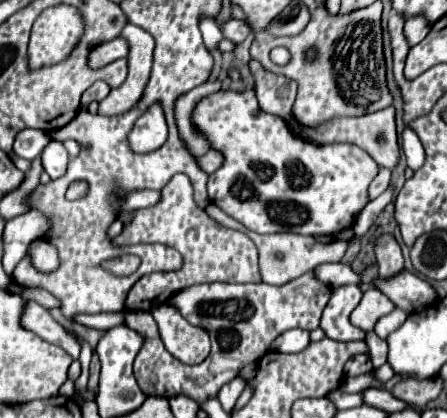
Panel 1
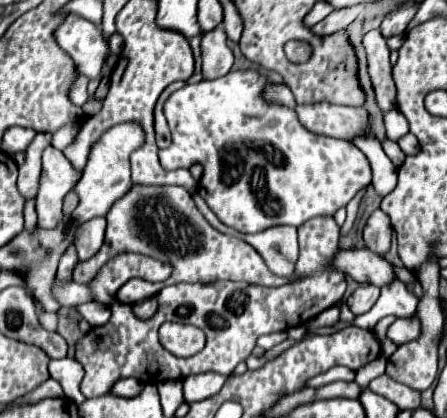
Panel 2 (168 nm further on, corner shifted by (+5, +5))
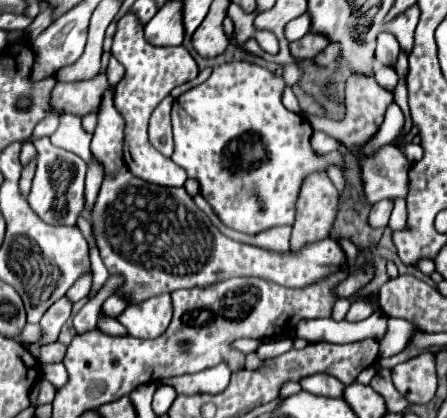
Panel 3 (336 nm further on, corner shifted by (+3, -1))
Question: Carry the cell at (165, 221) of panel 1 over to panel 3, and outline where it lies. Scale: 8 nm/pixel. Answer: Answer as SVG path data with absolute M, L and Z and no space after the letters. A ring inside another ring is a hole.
M125 166L119 168L115 174L107 174L103 178L99 196L89 212L89 222L99 242L99 252L109 274L121 274L125 278L125 286L119 290L119 294L131 294L131 304L143 302L151 296L159 296L163 292L209 286L213 282L235 276L255 276L277 282L281 286L303 288L333 274L347 262L341 246L333 238L313 242L307 248L301 248L301 252L287 252L285 256L281 256L281 252L265 252L257 246L229 240L211 224L205 212L195 206L193 198L185 192L185 188L165 188L149 184L133 176Z

